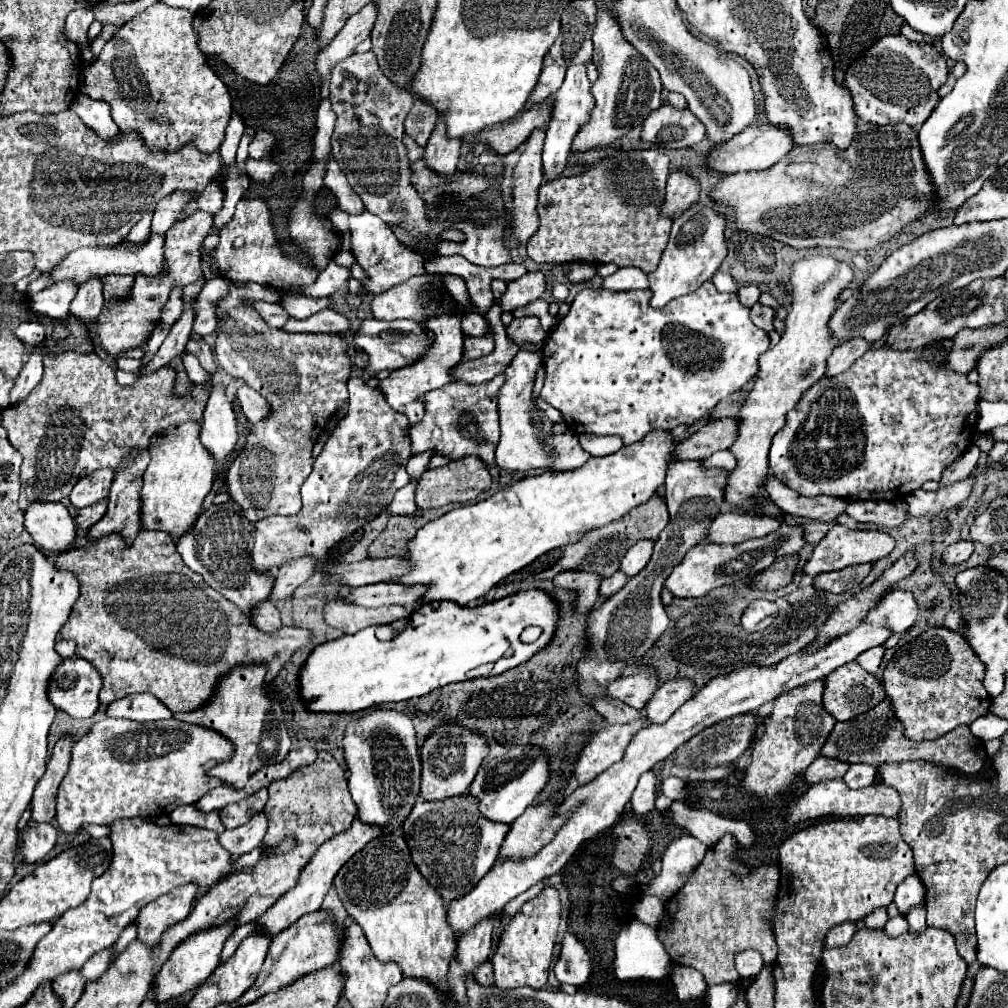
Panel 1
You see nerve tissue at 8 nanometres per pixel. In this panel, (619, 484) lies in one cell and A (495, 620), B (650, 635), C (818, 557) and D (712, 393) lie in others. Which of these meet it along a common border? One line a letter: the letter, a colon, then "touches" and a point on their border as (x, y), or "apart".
A: touches (452, 601)
B: touches (667, 471)
C: apart
D: touches (646, 434)

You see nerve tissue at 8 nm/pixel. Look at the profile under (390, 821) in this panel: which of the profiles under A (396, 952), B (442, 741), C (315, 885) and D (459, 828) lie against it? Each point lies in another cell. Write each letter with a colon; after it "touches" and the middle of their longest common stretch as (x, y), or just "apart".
A: touches (393, 831)
B: touches (420, 772)
C: touches (371, 823)
D: touches (409, 813)

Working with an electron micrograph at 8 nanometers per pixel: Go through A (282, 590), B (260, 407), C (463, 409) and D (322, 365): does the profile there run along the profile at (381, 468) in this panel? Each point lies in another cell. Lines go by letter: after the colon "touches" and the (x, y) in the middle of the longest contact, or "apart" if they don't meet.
A: touches (294, 557)
B: apart
C: touches (410, 440)
D: touches (300, 495)

